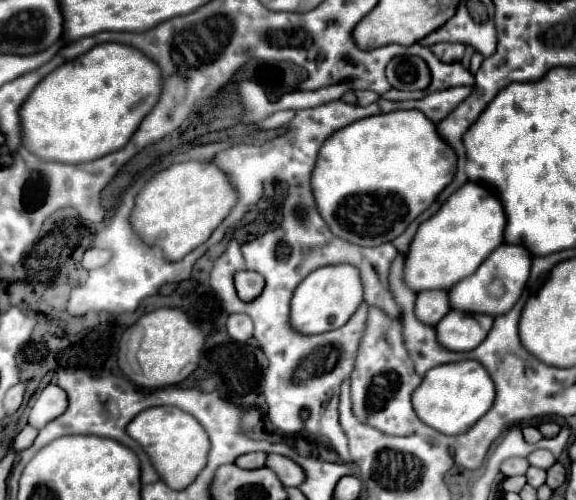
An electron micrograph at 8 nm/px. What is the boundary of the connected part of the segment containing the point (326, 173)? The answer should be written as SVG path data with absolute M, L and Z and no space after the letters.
M397 110L357 120L337 130L323 146L311 186L331 232L359 246L395 240L453 180L455 150L419 110Z

